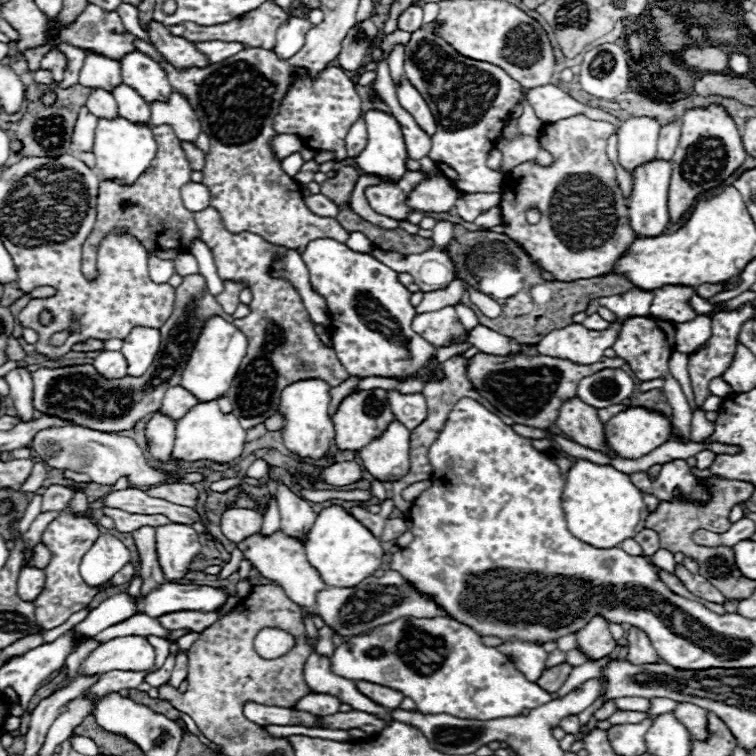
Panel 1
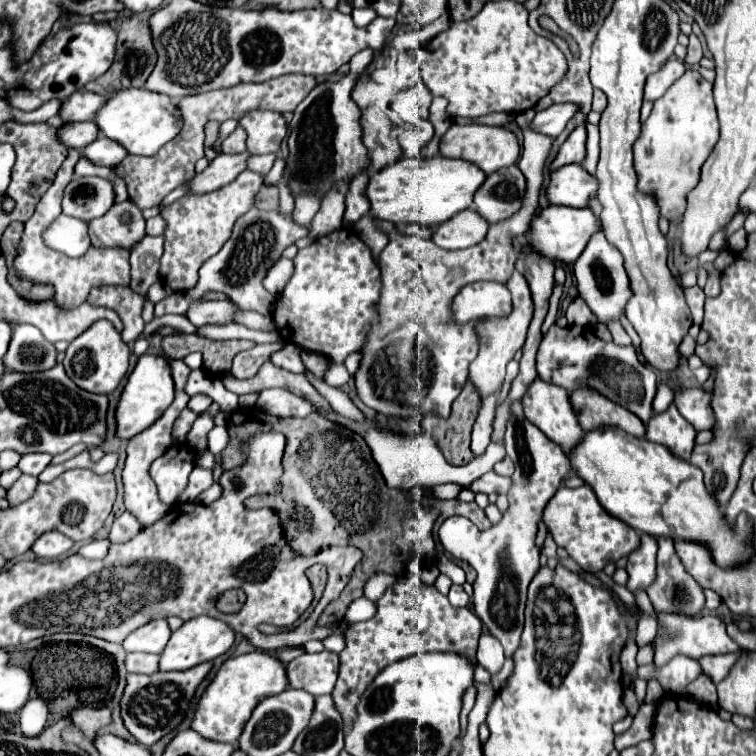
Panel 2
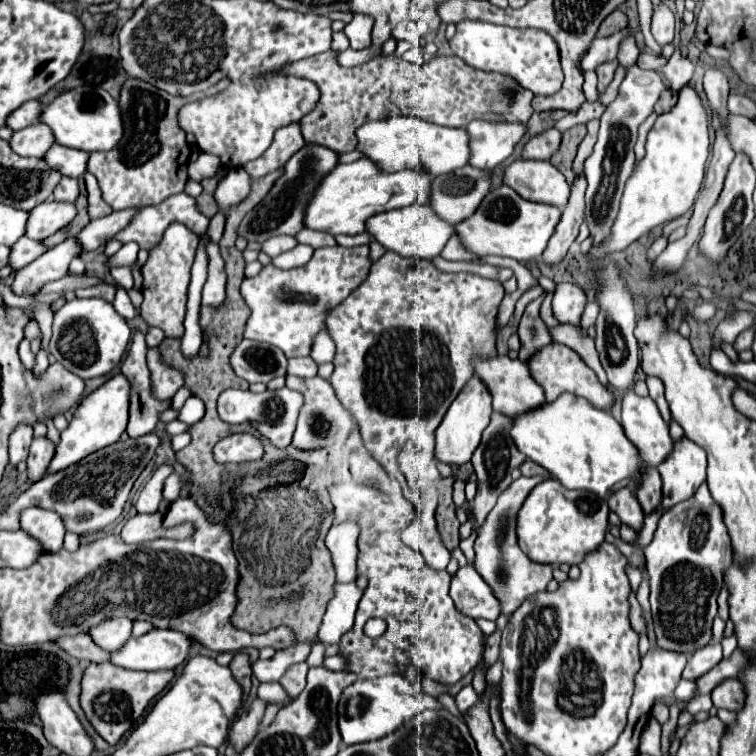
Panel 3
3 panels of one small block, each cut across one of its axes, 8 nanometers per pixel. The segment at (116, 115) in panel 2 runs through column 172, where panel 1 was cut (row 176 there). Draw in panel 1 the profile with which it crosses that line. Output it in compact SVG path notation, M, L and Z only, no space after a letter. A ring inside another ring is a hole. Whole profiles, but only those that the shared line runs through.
M116 116L112 120L98 118L92 152L96 156L94 170L100 178L116 180L120 184L132 184L156 156L156 140L152 134L152 124L136 124L136 122L124 120L122 116Z

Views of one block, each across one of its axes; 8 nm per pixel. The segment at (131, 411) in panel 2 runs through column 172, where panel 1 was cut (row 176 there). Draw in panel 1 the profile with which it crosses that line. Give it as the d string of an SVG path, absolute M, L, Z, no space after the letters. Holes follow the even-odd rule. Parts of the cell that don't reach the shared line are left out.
M382 110L366 112L368 144L354 158L364 174L378 174L384 180L400 178L406 172L406 144L398 120Z

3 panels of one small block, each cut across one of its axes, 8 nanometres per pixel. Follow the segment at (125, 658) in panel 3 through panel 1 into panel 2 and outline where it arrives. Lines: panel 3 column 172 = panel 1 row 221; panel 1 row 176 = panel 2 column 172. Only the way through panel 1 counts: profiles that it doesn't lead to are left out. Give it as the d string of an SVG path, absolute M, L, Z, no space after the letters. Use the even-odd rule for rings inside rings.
M198 616L198 618L184 622L176 632L172 632L166 648L160 654L158 666L160 666L160 670L188 670L196 664L214 660L216 656L224 654L232 644L234 644L234 630L228 624L224 624L222 620L216 620L216 618Z

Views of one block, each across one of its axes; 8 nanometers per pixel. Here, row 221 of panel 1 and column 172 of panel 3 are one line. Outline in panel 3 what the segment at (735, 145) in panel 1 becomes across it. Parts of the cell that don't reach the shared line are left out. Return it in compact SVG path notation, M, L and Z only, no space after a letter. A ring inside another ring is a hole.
M110 662L106 664L90 664L82 678L82 696L80 704L96 728L96 732L112 746L120 742L120 738L138 722L138 718L144 714L152 698L156 698L168 682L174 678L172 670L162 672L136 672L136 670L124 670ZM96 696L98 696L98 716L96 716Z

